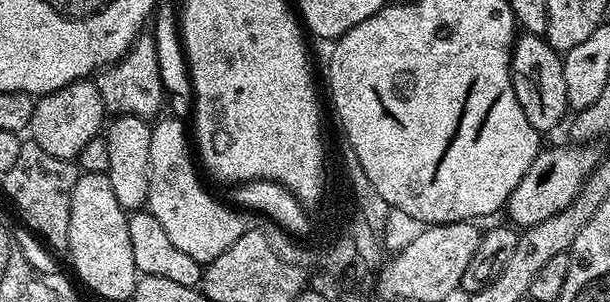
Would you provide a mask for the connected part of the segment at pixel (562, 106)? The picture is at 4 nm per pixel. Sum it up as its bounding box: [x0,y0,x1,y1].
[511,32,570,135]

